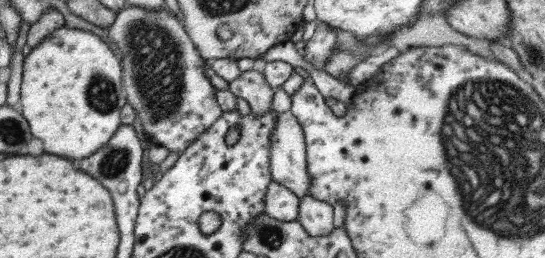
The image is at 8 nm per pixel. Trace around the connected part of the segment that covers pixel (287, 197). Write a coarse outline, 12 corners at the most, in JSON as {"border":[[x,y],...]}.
{"border":[[271,180],[263,196],[264,214],[290,222],[298,197]]}

